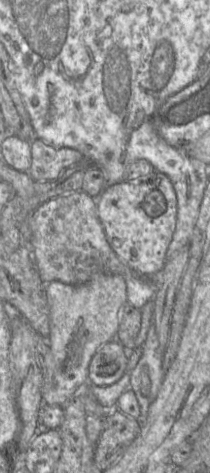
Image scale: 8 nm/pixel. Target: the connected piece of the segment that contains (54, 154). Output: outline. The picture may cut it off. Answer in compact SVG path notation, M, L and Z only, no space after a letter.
M37 138L31 142L31 166L27 173L34 181L54 181L83 157L76 149L56 148Z

